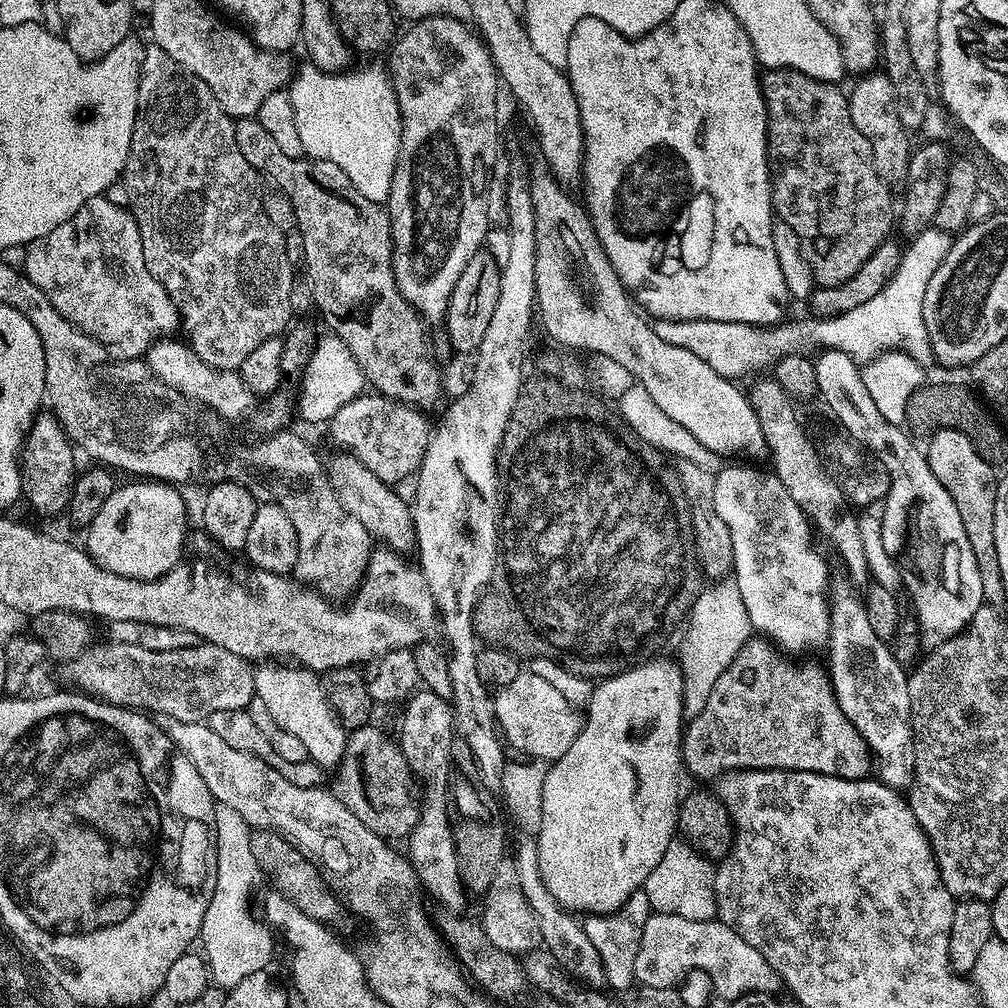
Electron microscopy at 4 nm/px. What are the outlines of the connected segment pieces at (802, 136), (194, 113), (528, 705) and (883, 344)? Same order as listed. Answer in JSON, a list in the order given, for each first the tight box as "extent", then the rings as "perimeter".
[{"extent":[760,68,894,287],"perimeter":[[[770,68],[760,77],[760,87],[764,90],[764,101],[768,111],[768,158],[772,170],[772,207],[775,215],[784,220],[798,234],[802,254],[813,270],[815,279],[826,287],[834,287],[858,273],[864,263],[878,250],[883,240],[889,239],[891,228],[894,228],[894,206],[892,210],[892,196],[889,185],[878,174],[872,161],[870,142],[858,134],[858,126],[854,126],[854,118],[850,118],[848,98],[845,89],[840,84],[818,82],[818,78],[810,78],[793,68]]]},{"extent":[122,46,294,372],"perimeter":[[[155,46],[145,47],[144,56],[140,60],[138,106],[130,138],[130,154],[126,158],[126,166],[122,173],[122,185],[124,184],[125,190],[128,191],[127,203],[130,205],[132,217],[136,219],[138,234],[142,238],[142,258],[150,274],[154,274],[154,278],[162,284],[166,294],[170,294],[174,306],[179,310],[182,332],[185,332],[183,335],[186,337],[188,347],[199,360],[220,372],[222,370],[234,372],[240,369],[242,362],[246,362],[246,358],[253,350],[258,350],[262,342],[279,337],[289,327],[288,320],[293,319],[290,310],[290,290],[294,271],[292,272],[292,260],[288,257],[288,244],[284,241],[287,239],[285,233],[280,232],[278,226],[270,222],[270,218],[266,218],[262,188],[256,185],[256,180],[258,181],[256,169],[250,166],[250,162],[246,162],[246,158],[242,158],[242,150],[238,150],[233,117],[227,116],[222,106],[218,106],[210,86],[206,86],[206,82],[202,82],[194,74],[179,68],[168,57],[166,50]]]},{"extent":[494,673,582,762],"perimeter":[[[522,673],[510,686],[499,689],[494,696],[496,723],[503,739],[523,755],[541,762],[554,762],[570,750],[574,738],[578,738],[582,723],[581,713],[550,682],[538,678],[538,674]]]},{"extent":[764,226,953,362],"perimeter":[[[933,226],[911,237],[901,251],[901,264],[897,272],[886,282],[886,286],[878,291],[874,298],[867,299],[862,306],[834,317],[812,318],[809,324],[788,324],[781,322],[764,326],[764,340],[772,340],[776,344],[776,352],[783,356],[804,354],[808,348],[823,350],[833,348],[850,354],[857,362],[867,362],[882,352],[895,350],[905,352],[915,360],[928,362],[932,360],[930,342],[926,334],[926,326],[922,318],[922,302],[926,294],[926,286],[930,286],[930,278],[934,278],[934,270],[942,266],[946,254],[952,249],[953,237],[947,232]]]}]

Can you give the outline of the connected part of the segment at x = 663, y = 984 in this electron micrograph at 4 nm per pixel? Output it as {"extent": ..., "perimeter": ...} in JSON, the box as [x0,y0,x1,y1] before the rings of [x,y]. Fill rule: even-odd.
{"extent":[634,913,782,1002],"perimeter":[[[655,913],[646,922],[646,930],[642,930],[642,942],[638,946],[638,958],[634,958],[634,974],[636,984],[646,988],[671,988],[679,985],[688,972],[695,969],[705,971],[710,976],[715,988],[715,995],[721,996],[725,1002],[737,1000],[742,994],[751,992],[779,993],[782,981],[778,973],[730,926],[726,926],[719,920],[691,920],[690,918],[678,918],[670,914]]]}

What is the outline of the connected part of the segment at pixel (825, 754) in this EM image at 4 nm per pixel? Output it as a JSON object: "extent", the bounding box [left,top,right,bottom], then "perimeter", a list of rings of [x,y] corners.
{"extent":[682,638,874,782],"perimeter":[[[753,638],[746,642],[746,646],[742,646],[742,650],[736,655],[734,662],[722,672],[718,682],[714,682],[714,690],[710,690],[710,698],[706,698],[706,706],[702,706],[702,714],[693,716],[687,721],[682,741],[682,764],[687,775],[689,772],[690,775],[697,776],[700,780],[712,782],[726,772],[745,768],[783,768],[790,772],[817,772],[823,776],[837,776],[847,780],[869,779],[874,768],[874,761],[871,752],[868,751],[868,741],[862,738],[862,734],[858,734],[858,730],[852,725],[850,718],[846,718],[846,714],[842,714],[842,706],[838,706],[836,695],[832,689],[831,675],[824,673],[823,676],[816,668],[791,668],[783,659],[787,660],[767,638]]]}

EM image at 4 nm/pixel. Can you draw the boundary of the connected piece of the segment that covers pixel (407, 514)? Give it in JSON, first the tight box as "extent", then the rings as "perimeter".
{"extent":[326,454,414,550],"perimeter":[[[336,454],[332,461],[327,461],[326,471],[328,481],[332,483],[332,488],[338,494],[338,502],[342,502],[342,506],[350,514],[354,514],[354,518],[358,518],[358,522],[362,522],[362,526],[366,526],[366,530],[373,537],[381,536],[383,543],[394,550],[404,550],[404,547],[411,545],[414,540],[412,531],[412,510],[409,501],[404,501],[402,497],[396,493],[393,485],[385,484],[371,472],[366,466],[362,466],[362,462],[358,457],[351,454]]]}

